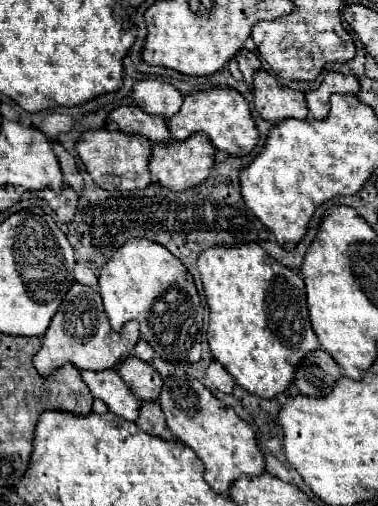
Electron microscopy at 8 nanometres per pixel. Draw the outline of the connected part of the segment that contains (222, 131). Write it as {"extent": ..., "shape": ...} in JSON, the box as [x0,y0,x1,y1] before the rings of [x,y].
{"extent":[167,88,257,156],"shape":[[[211,88],[187,94],[181,110],[167,120],[167,126],[173,140],[185,140],[193,132],[205,132],[215,148],[233,156],[245,156],[257,144],[257,128],[251,120],[249,104],[243,94],[233,88]]]}

